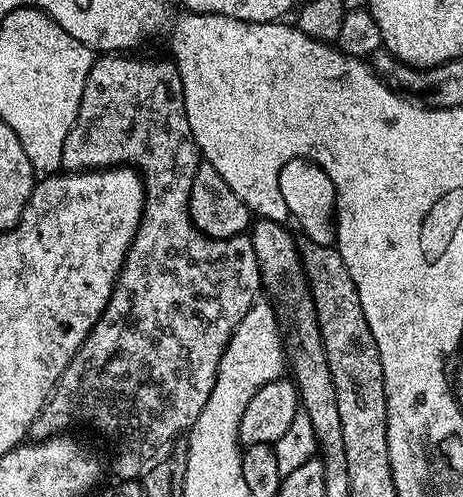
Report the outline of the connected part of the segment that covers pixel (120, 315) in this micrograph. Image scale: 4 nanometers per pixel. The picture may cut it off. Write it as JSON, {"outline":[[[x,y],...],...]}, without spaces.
{"outline":[[[100,55],[93,60],[90,75],[86,75],[86,91],[82,91],[82,103],[78,107],[74,127],[70,127],[70,135],[66,135],[66,147],[62,147],[62,166],[68,171],[110,169],[113,167],[135,169],[140,175],[140,180],[144,182],[144,214],[140,217],[140,226],[136,228],[136,234],[130,243],[128,254],[124,256],[124,265],[120,269],[120,274],[116,276],[112,294],[98,319],[98,323],[94,323],[90,335],[86,335],[82,347],[78,347],[78,351],[74,355],[74,359],[70,359],[66,371],[62,371],[47,405],[44,406],[44,410],[40,412],[39,417],[32,425],[32,433],[40,439],[67,430],[64,428],[74,424],[75,421],[85,421],[86,424],[93,425],[100,433],[116,433],[116,454],[112,457],[112,473],[116,479],[139,478],[153,464],[157,454],[169,443],[175,442],[179,438],[176,436],[180,432],[181,436],[185,430],[191,427],[194,419],[198,419],[198,415],[214,385],[218,363],[221,355],[224,354],[224,344],[228,342],[234,327],[242,319],[242,315],[246,315],[246,311],[257,301],[259,293],[256,292],[261,292],[262,289],[258,258],[248,235],[207,237],[205,233],[198,231],[198,227],[190,219],[190,211],[188,210],[190,187],[194,183],[196,166],[200,164],[202,158],[196,148],[196,140],[192,137],[190,123],[186,119],[182,79],[178,75],[175,64],[171,60],[139,61],[138,58],[132,56],[136,55]]]}

